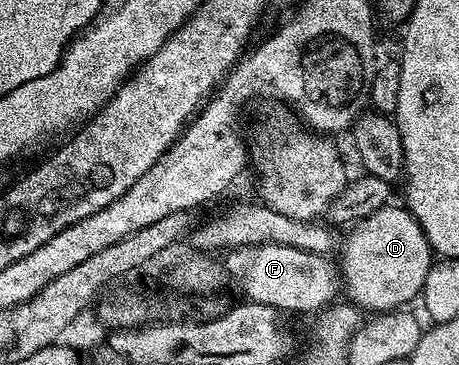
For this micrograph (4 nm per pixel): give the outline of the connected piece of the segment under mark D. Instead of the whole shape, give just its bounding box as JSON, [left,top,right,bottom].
[339,206,435,314]

